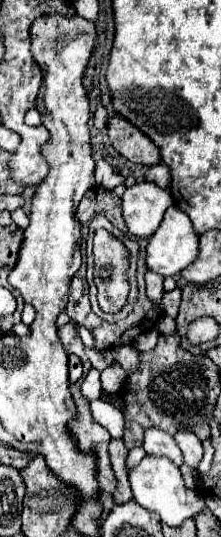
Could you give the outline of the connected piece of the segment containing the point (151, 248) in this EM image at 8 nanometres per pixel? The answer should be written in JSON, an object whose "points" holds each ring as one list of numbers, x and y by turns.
{"points":[[169,206,157,232,149,238,145,266,155,274,175,276,197,258,197,250,199,236,187,214,177,210,177,206]]}

